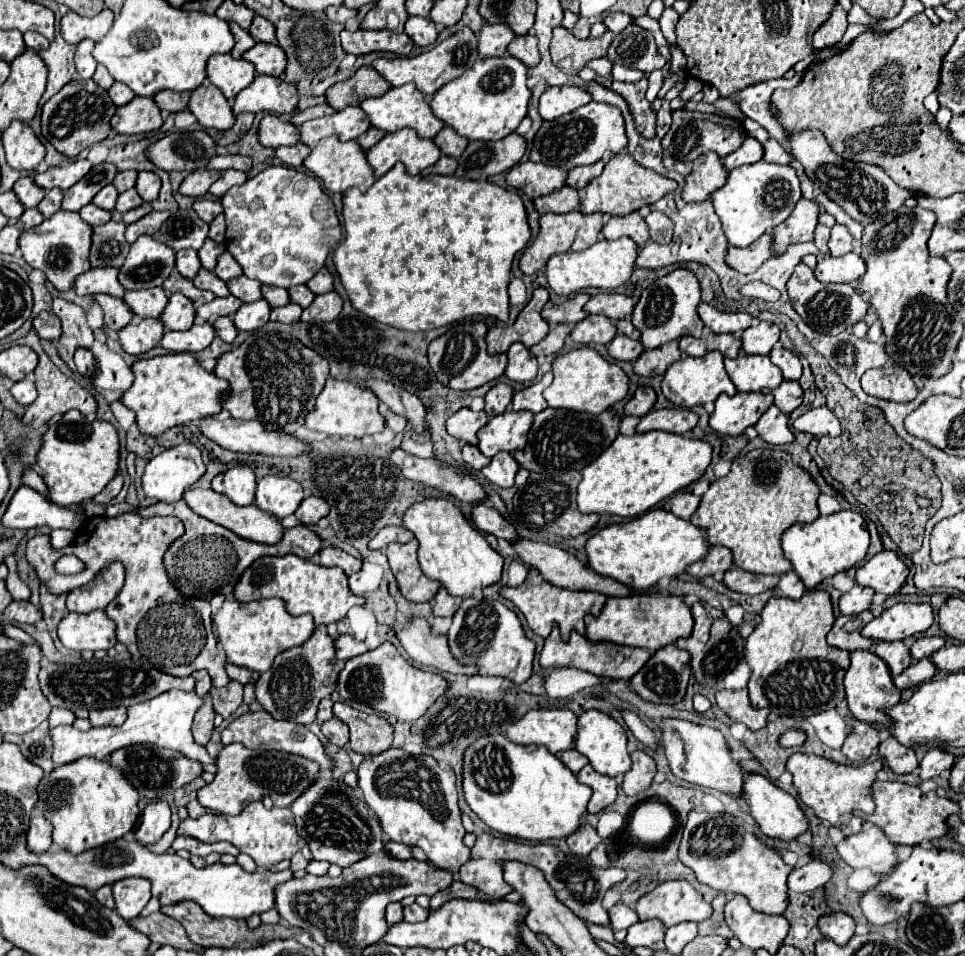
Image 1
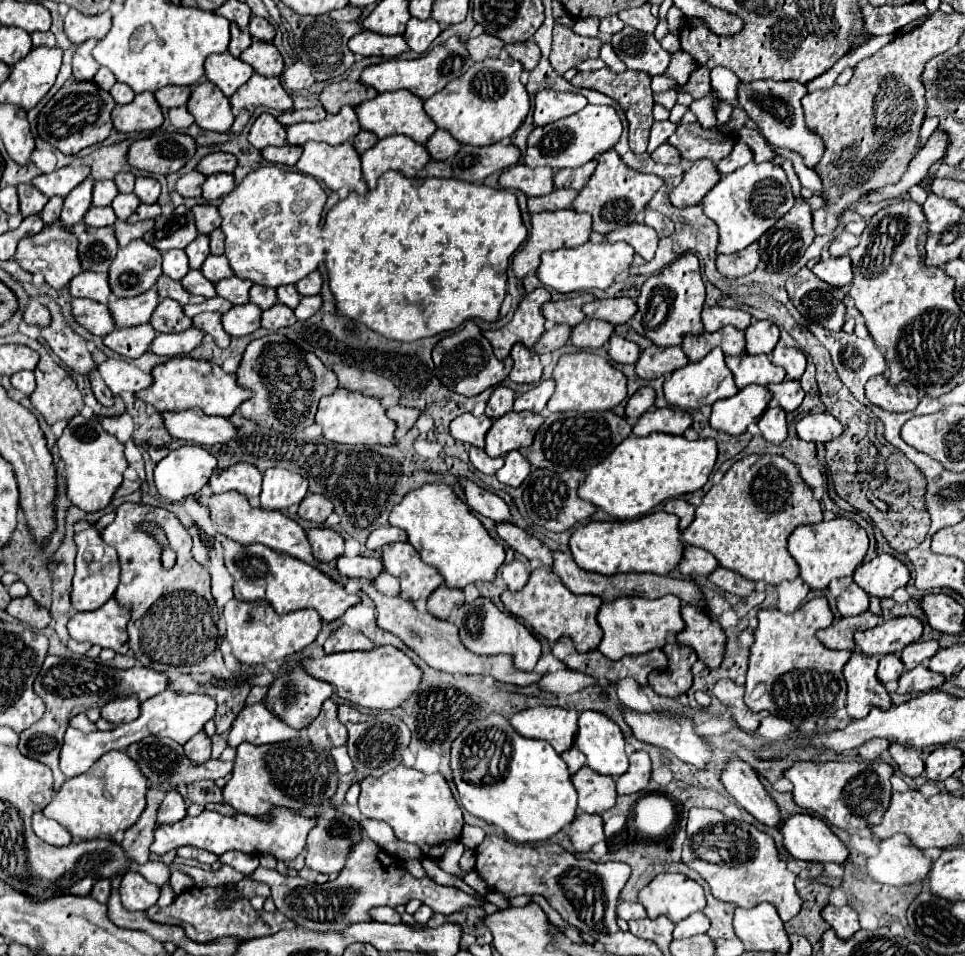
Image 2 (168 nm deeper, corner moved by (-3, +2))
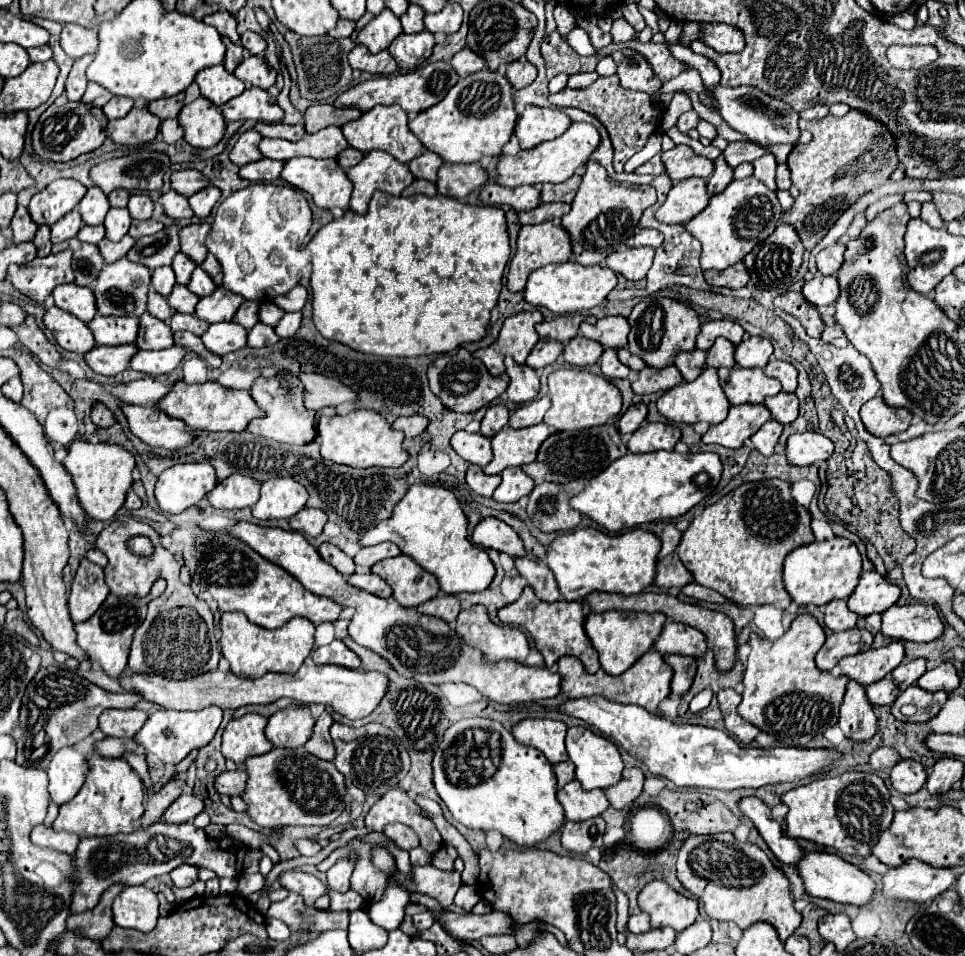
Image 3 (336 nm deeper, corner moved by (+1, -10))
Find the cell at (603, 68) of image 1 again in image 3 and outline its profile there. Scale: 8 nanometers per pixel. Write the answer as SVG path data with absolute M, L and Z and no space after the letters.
M596 71L571 74L571 76L569 76L567 86L569 86L569 88L583 88L583 86L591 86L591 84L593 84L597 78L599 78L599 75Z

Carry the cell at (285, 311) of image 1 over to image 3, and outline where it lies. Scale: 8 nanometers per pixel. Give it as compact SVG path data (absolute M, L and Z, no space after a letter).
M257 322L247 336L247 346L249 348L263 348L263 346L273 346L275 342L279 342L279 336L275 334L275 330L271 326L265 326L261 322Z

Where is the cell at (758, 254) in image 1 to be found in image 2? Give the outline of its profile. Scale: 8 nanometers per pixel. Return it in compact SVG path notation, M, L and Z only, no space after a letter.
M759 242L751 244L743 252L735 252L735 256L717 256L717 270L727 278L739 278L753 272L759 264Z

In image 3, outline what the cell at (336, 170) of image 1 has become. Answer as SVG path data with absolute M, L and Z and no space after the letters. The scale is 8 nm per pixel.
M293 158L283 164L281 178L307 192L319 208L343 208L349 206L351 180L345 170L339 168L337 160L315 160L315 158Z

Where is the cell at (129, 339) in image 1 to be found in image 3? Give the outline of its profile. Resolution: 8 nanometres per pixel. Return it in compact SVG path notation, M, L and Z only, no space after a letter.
M123 344L123 346L95 346L85 354L87 366L103 376L115 376L129 368L129 360L135 354L133 344Z

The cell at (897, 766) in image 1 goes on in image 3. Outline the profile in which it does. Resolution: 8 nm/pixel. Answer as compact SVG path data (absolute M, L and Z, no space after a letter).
M899 760L891 770L891 786L901 794L915 794L925 780L925 768L913 760Z

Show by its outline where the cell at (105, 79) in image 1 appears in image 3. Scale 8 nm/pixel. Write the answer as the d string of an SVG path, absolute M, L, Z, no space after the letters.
M89 82L87 92L83 94L83 102L89 104L89 106L97 106L97 108L105 106L111 98L113 98L113 94L107 92L103 86L99 86L99 84L95 84L95 82Z

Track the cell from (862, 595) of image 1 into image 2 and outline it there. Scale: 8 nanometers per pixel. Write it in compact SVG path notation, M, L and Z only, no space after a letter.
M853 582L839 598L837 598L837 610L841 616L857 616L865 610L869 610L869 594L863 592L863 588L857 588Z

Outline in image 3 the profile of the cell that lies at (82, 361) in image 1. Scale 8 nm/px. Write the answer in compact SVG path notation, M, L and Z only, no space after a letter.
M95 404L91 412L91 420L97 428L111 428L115 424L115 416L111 410L107 410L103 404Z

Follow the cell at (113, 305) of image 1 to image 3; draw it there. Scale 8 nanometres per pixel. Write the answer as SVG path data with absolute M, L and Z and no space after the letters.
M51 306L43 314L43 324L47 330L51 330L55 342L71 352L85 354L95 346L95 340L87 328L85 322L71 316L69 312L59 310L57 306Z

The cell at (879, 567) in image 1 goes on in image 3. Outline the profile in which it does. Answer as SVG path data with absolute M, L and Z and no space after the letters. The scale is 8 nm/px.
M875 570L863 572L857 588L849 596L849 610L859 616L869 616L873 612L883 614L897 602L899 596L901 596L899 586L887 582L887 578L883 578Z

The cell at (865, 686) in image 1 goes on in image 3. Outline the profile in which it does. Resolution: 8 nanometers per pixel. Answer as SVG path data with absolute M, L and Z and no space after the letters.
M851 680L847 684L847 692L841 704L839 728L845 738L853 742L867 742L877 732L877 718L873 714L873 706L865 696L865 688Z

